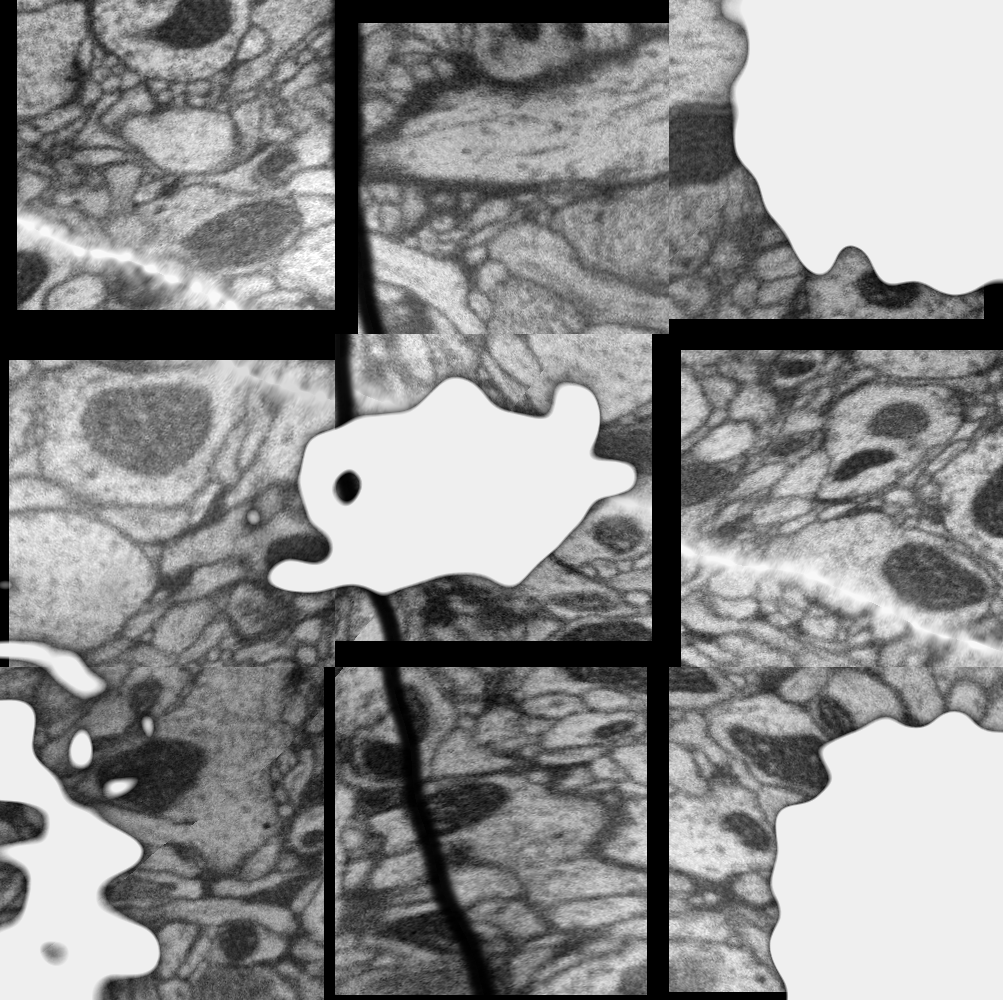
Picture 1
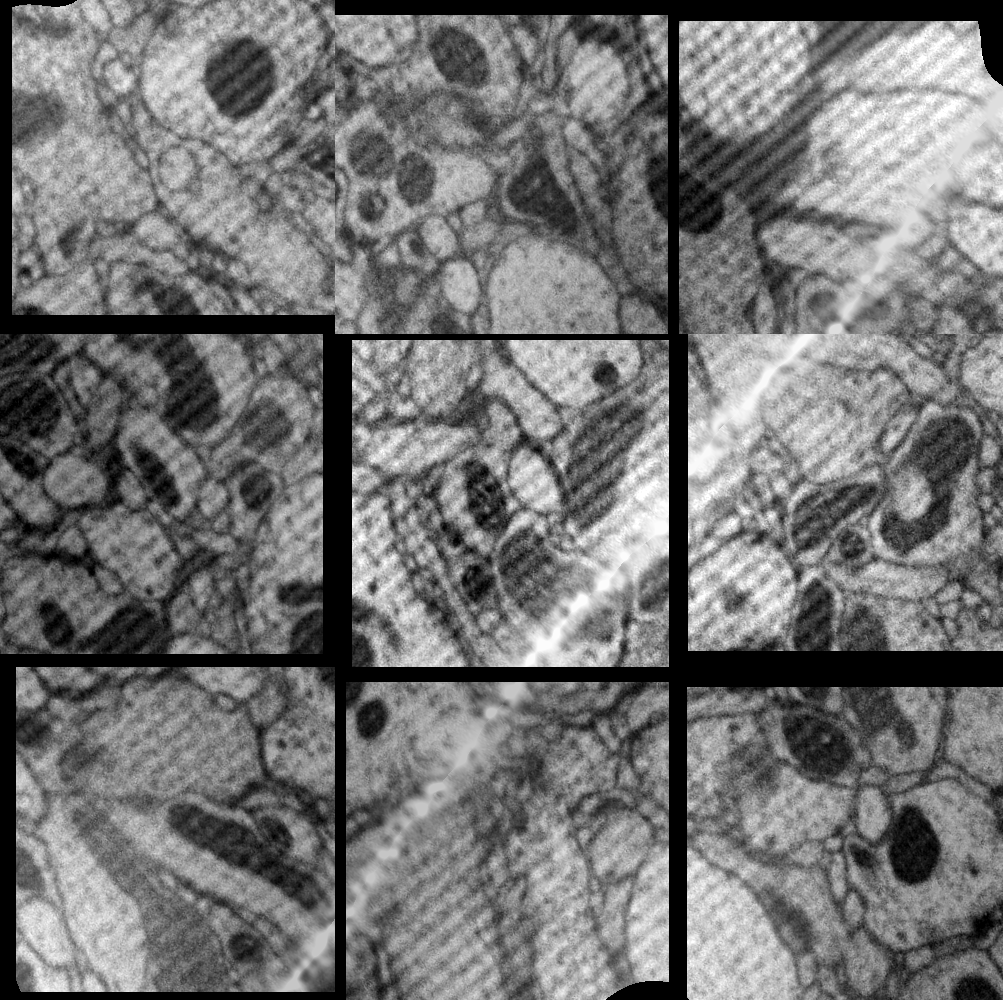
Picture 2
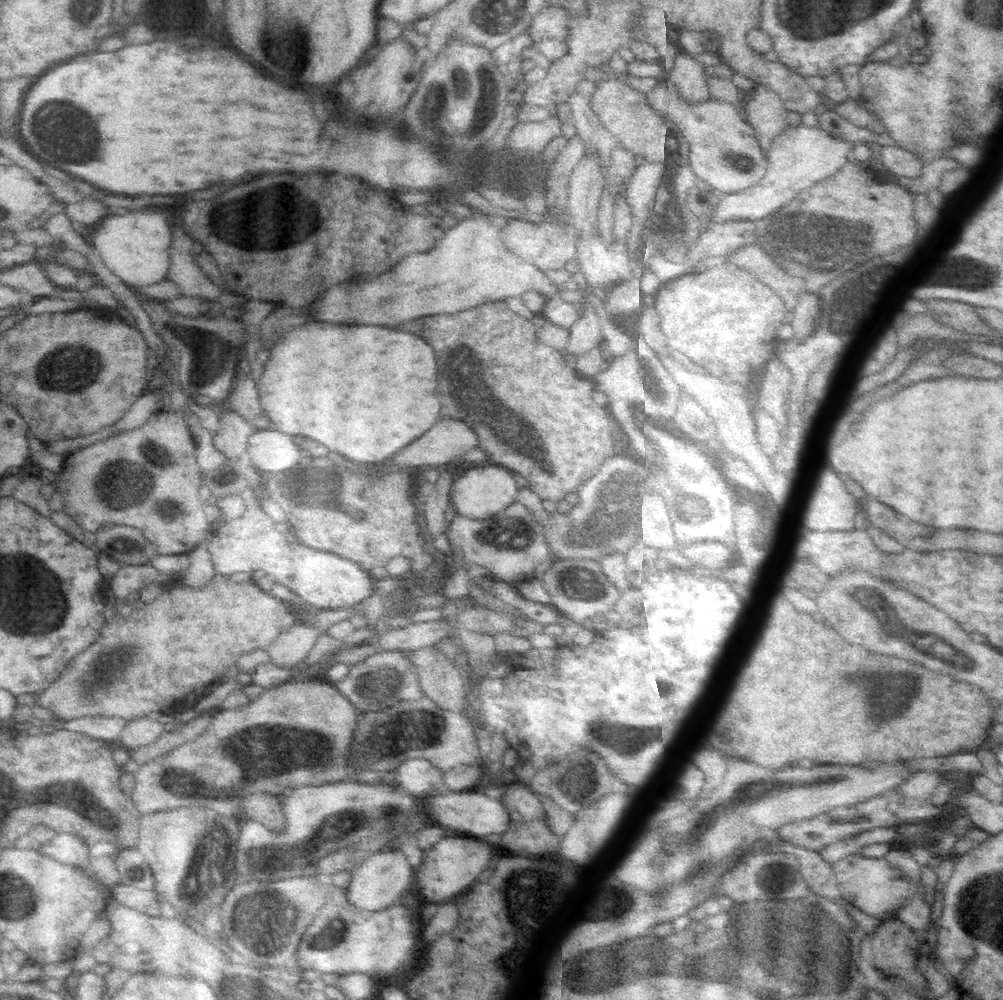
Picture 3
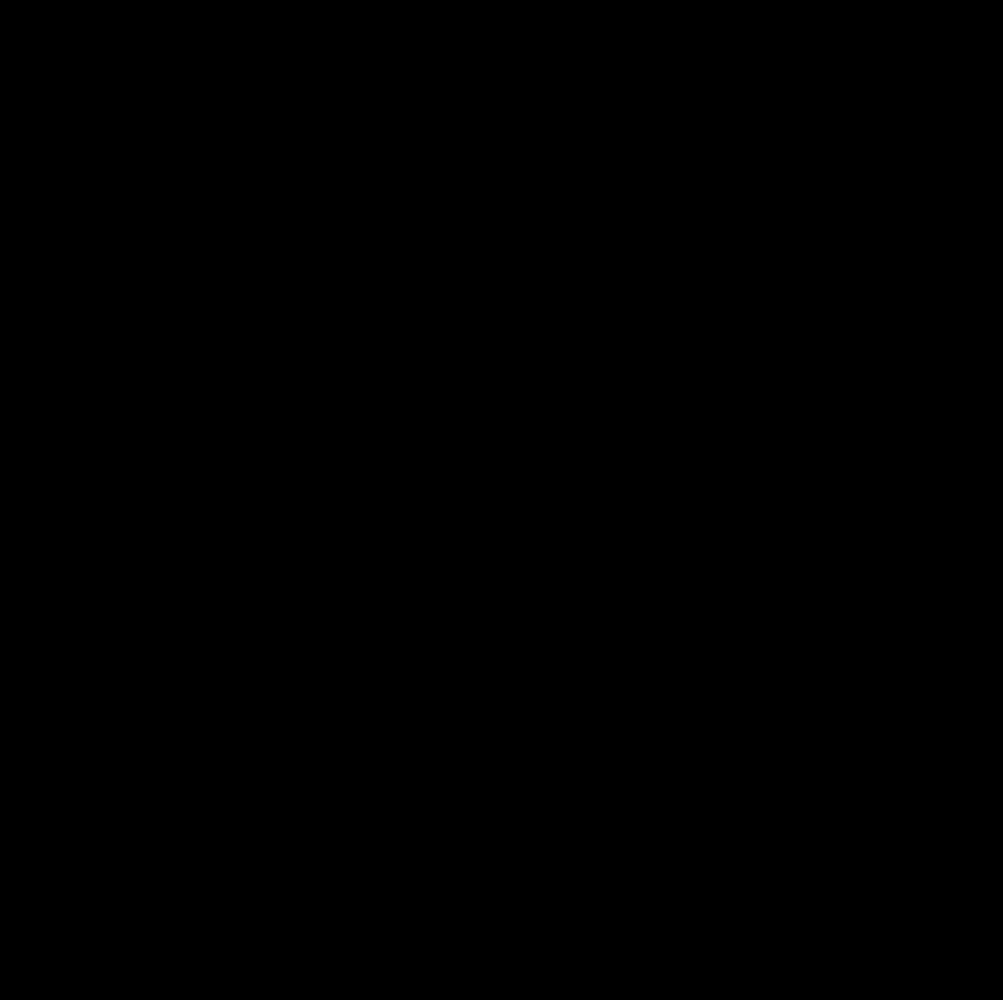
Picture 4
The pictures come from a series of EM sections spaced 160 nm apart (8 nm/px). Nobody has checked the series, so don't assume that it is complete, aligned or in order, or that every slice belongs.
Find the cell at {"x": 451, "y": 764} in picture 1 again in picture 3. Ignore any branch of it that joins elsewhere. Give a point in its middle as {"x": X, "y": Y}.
{"x": 534, "y": 838}

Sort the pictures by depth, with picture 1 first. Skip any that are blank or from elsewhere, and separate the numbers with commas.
1, 3, 2

